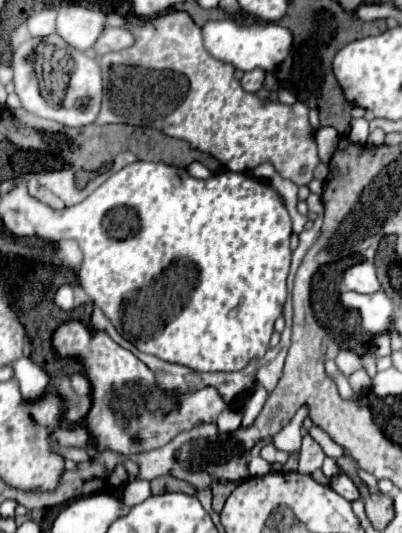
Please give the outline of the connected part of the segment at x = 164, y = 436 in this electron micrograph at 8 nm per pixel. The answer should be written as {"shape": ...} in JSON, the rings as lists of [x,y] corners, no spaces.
{"shape":[[[78,320],[64,322],[54,332],[52,346],[56,354],[78,356],[86,366],[86,376],[92,384],[92,408],[86,416],[86,426],[98,450],[110,448],[112,452],[124,456],[148,452],[152,448],[164,446],[178,432],[190,430],[200,422],[216,422],[220,432],[226,434],[240,428],[242,416],[238,412],[232,412],[214,388],[204,388],[196,394],[170,398],[154,386],[154,374],[132,352],[118,346],[104,332],[90,334],[88,328]]]}

